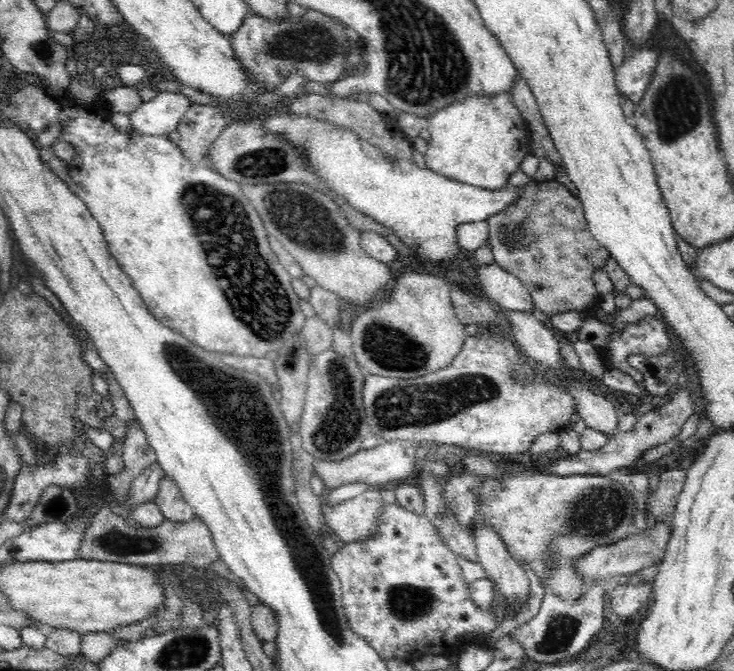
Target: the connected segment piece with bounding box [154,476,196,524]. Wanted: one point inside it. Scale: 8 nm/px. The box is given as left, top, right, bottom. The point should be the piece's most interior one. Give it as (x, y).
(174, 508)

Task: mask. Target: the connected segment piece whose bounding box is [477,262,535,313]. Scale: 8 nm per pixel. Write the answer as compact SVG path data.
M495 262L481 264L477 275L485 295L500 308L532 313L535 302L528 287L517 276L502 269Z

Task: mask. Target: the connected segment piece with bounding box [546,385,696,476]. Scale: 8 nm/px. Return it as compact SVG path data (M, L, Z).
M686 385L678 389L673 397L659 410L656 409L637 416L635 427L626 433L618 432L610 437L610 440L594 452L587 452L580 449L578 454L570 454L564 460L556 460L546 466L546 472L557 476L571 476L574 474L590 474L606 476L612 471L627 471L641 459L644 452L654 448L659 444L666 444L670 439L680 434L684 422L694 414L694 396L692 396L692 386Z

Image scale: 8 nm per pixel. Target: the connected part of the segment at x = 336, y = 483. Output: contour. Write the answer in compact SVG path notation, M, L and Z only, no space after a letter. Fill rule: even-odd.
M382 440L370 449L361 448L350 458L338 462L315 461L314 472L322 479L326 488L337 489L345 484L355 482L366 483L373 486L388 484L389 482L402 482L414 472L416 466L415 456L408 456L405 444L400 441Z

